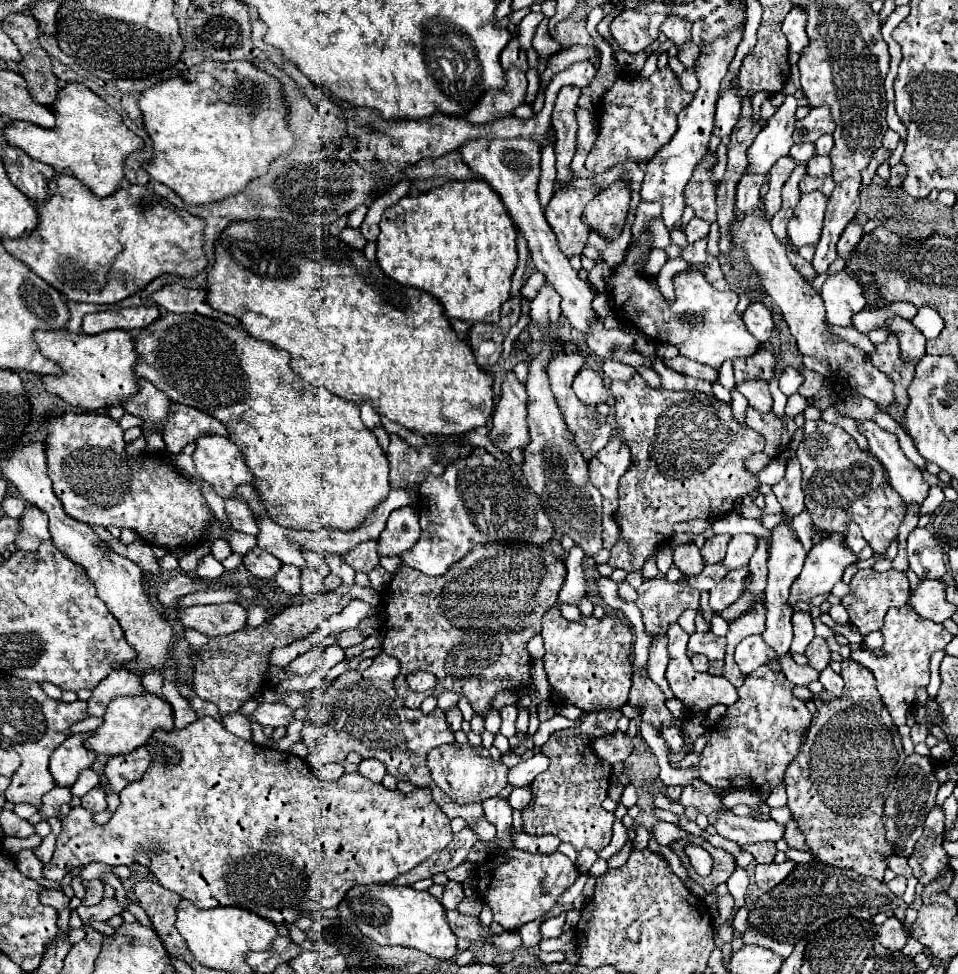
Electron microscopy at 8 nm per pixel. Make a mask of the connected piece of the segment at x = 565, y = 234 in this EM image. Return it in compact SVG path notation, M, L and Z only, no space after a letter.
M557 188L551 202L545 206L545 218L557 236L565 256L581 256L589 230L581 222L585 204L597 196L597 188Z

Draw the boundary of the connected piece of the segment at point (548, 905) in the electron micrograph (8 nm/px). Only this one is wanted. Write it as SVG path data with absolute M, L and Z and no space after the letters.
M509 848L503 854L489 858L477 866L479 886L477 896L493 910L493 920L505 930L519 930L523 924L541 918L553 908L557 898L579 878L575 864L561 852L555 854L531 854L517 848Z

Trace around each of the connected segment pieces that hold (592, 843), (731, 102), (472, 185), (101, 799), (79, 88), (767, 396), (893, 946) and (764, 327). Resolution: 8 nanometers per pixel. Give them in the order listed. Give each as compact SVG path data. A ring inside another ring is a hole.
M621 710L581 714L577 726L551 734L547 744L541 746L541 752L551 760L551 764L531 784L533 799L523 810L523 824L527 834L553 834L561 842L569 842L577 852L583 848L599 852L609 844L615 816L613 812L603 810L601 802L607 798L611 764L595 754L593 742L597 738L613 736L621 716Z
M737 78L731 82L731 88L719 98L717 102L717 114L715 114L715 134L727 136L733 132L737 120L741 114L741 100L737 96Z
M451 180L423 196L405 196L385 210L379 226L377 262L389 278L435 296L447 310L447 318L459 318L469 324L499 322L499 308L509 298L511 278L517 268L517 228L505 204L485 180Z
M95 786L93 790L89 790L83 798L81 798L85 810L89 810L91 814L95 812L103 812L107 808L107 802L105 802L105 792L101 786Z
M67 82L65 86L61 86L51 110L57 116L55 128L45 130L37 124L21 120L11 122L3 130L7 142L25 150L33 160L75 176L97 198L105 198L121 188L125 180L123 162L131 152L143 146L143 140L121 122L121 116L105 100L101 100L95 92L79 82Z
M745 382L737 388L747 400L749 400L749 406L755 406L759 408L759 412L769 412L771 406L773 406L773 398L771 398L771 392L769 392L769 386L765 382Z
M891 916L885 920L885 924L877 930L877 936L879 936L879 942L889 950L889 952L895 952L899 948L905 946L905 940L907 940L907 930L903 928L903 924Z
M751 302L751 306L743 312L743 322L747 326L747 330L761 342L765 344L771 338L771 332L775 328L771 312L767 310L767 306L763 306L761 302Z

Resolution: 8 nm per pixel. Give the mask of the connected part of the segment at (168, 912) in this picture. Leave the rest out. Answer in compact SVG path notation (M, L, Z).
M151 880L135 882L133 892L137 894L143 910L147 912L157 934L161 936L167 952L177 958L183 958L187 944L175 928L175 908L177 908L181 896L163 888L157 882L151 882Z

